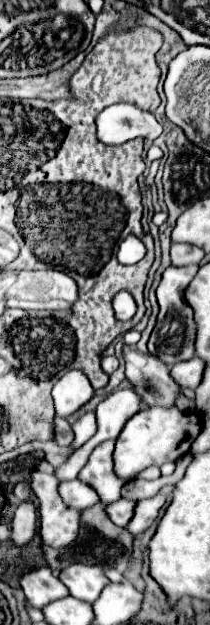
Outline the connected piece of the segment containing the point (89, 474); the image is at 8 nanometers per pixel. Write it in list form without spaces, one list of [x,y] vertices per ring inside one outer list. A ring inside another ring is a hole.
[[[104,441],[100,443],[86,467],[80,471],[78,479],[88,483],[90,487],[96,489],[96,493],[100,493],[100,501],[102,503],[114,503],[120,499],[120,489],[124,487],[124,479],[120,479],[116,473],[114,473],[114,461],[112,461],[112,453],[114,453],[114,445],[116,441]]]

